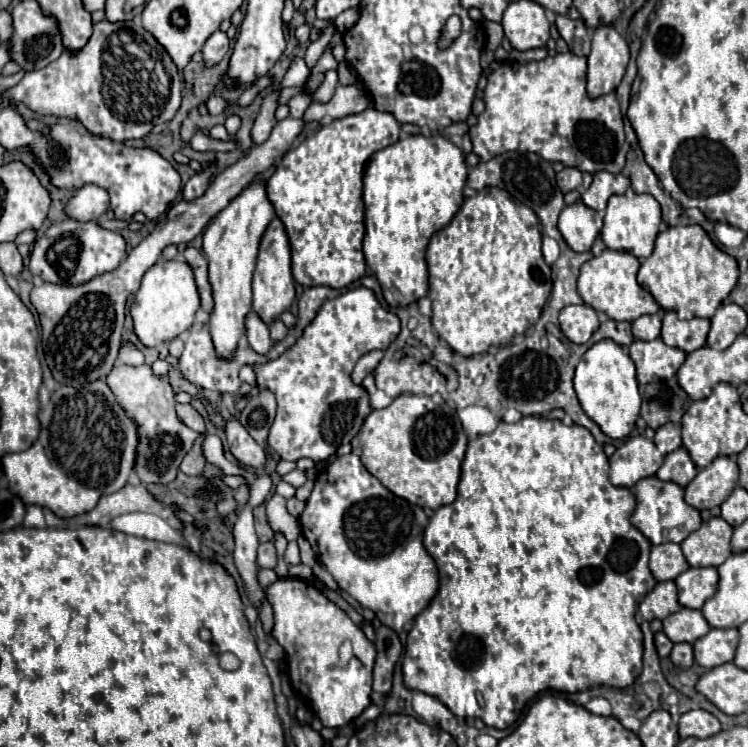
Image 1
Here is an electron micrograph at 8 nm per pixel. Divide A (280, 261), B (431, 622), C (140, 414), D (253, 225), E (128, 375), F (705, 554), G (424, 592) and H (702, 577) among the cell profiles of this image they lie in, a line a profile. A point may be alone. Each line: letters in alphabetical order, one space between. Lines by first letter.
A
B
C E
D
F
G
H

